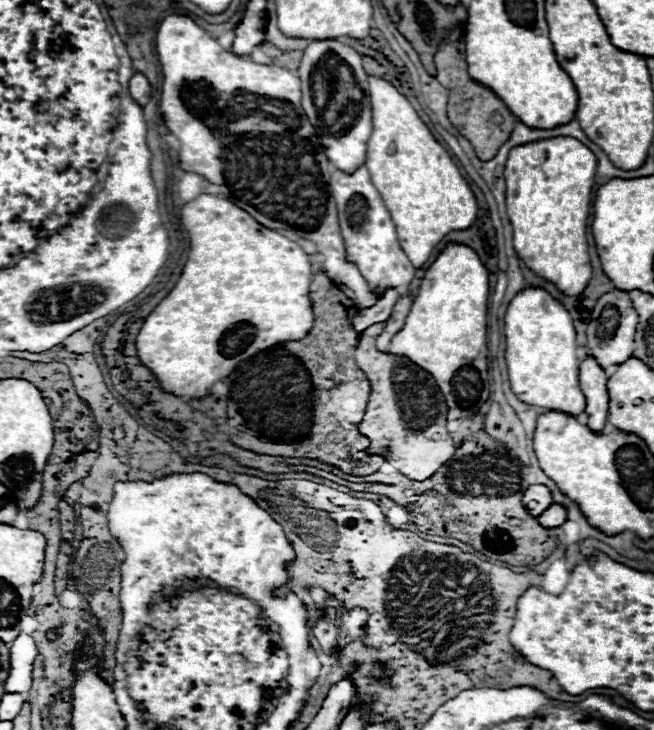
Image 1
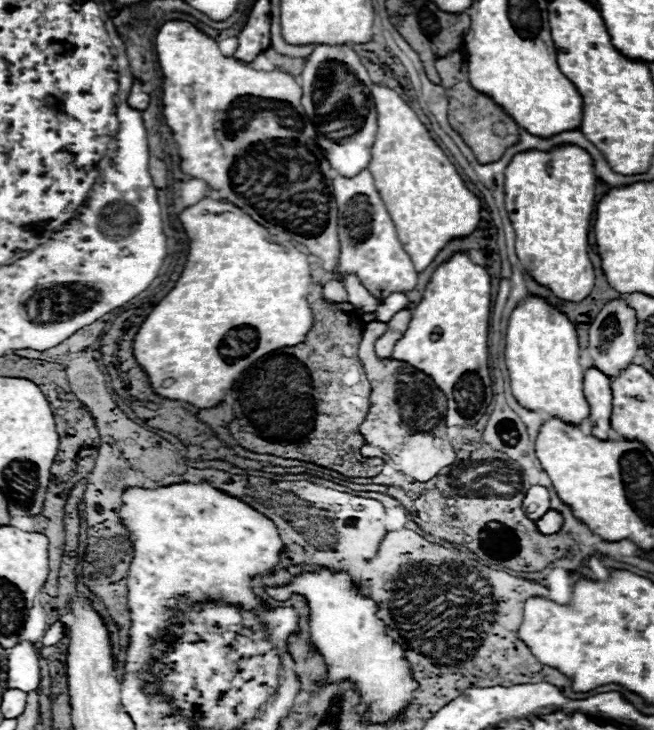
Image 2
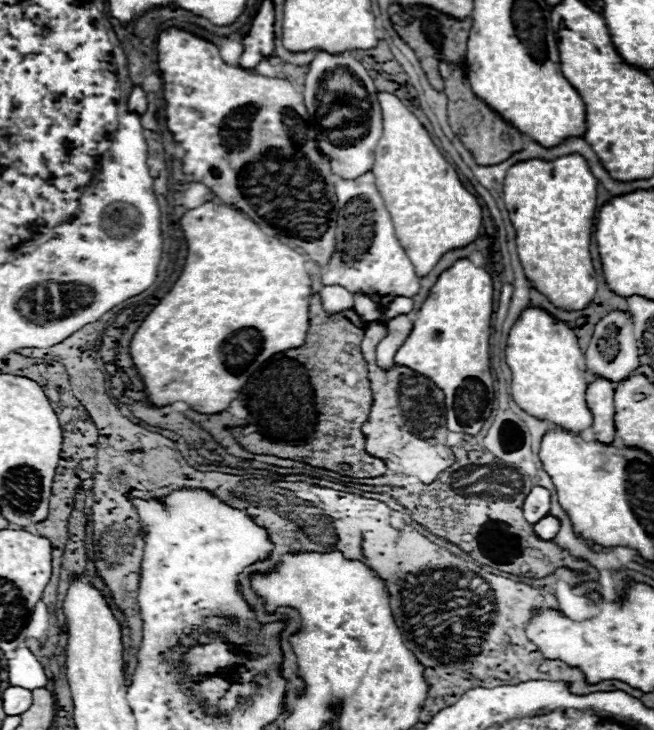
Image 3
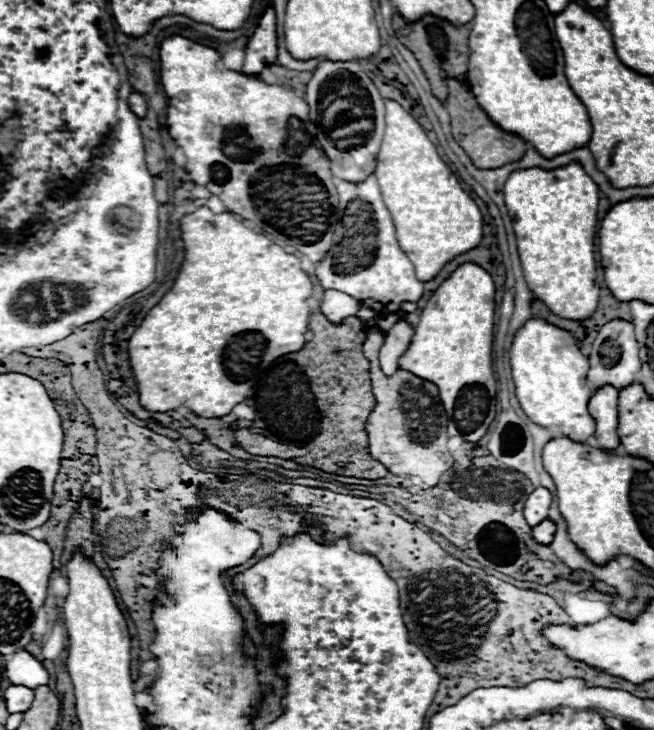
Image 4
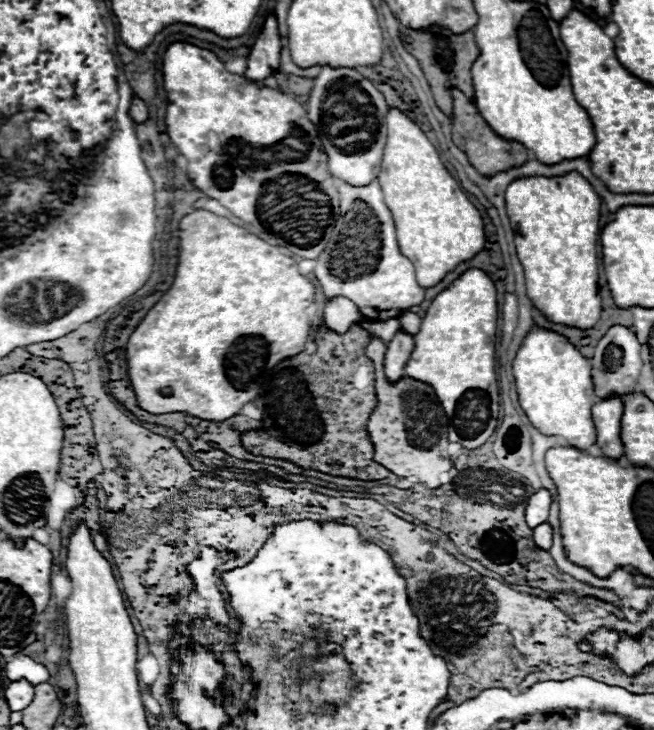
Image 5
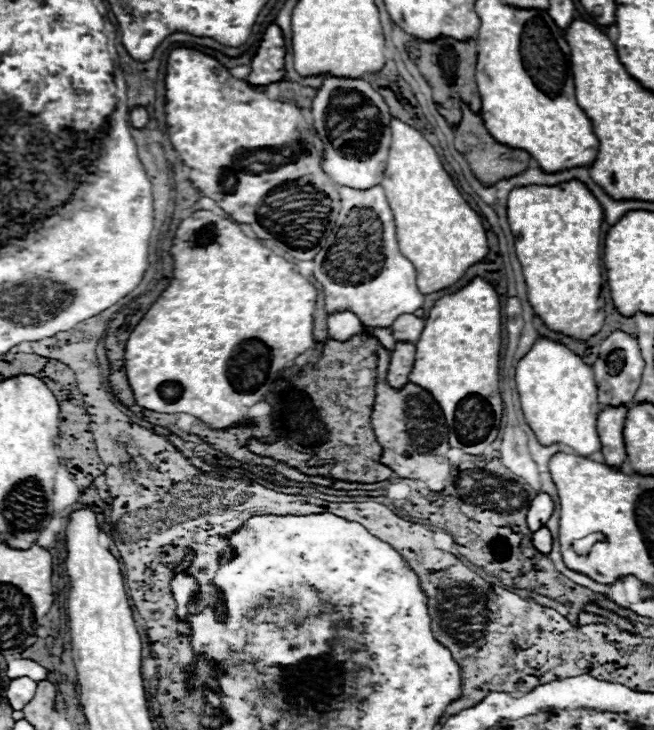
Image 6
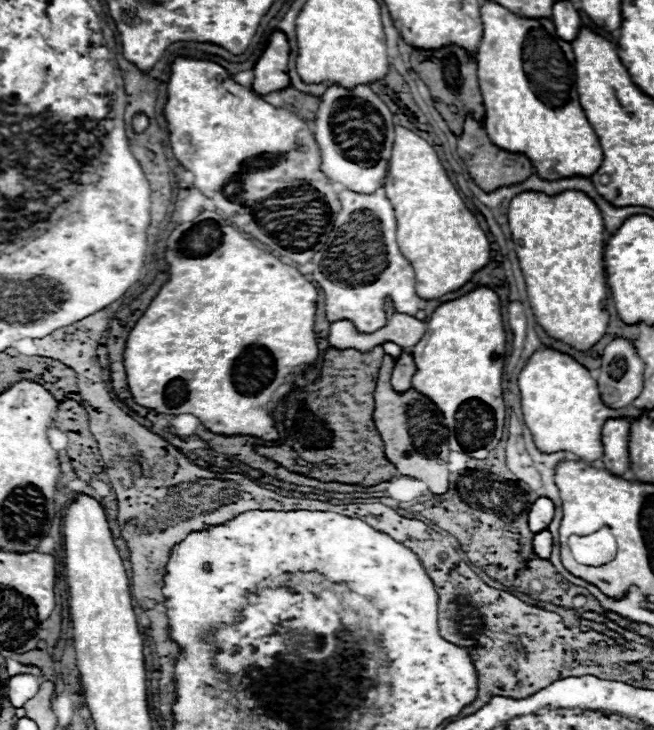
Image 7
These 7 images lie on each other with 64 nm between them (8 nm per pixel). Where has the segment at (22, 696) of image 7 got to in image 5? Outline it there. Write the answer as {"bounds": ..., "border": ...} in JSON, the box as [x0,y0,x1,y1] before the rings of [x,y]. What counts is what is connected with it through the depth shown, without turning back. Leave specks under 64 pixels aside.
{"bounds":[6,680,34,712],"border":[[[26,680],[12,682],[6,690],[6,702],[12,712],[24,710],[32,702],[32,698],[34,698],[34,686],[30,686]]]}

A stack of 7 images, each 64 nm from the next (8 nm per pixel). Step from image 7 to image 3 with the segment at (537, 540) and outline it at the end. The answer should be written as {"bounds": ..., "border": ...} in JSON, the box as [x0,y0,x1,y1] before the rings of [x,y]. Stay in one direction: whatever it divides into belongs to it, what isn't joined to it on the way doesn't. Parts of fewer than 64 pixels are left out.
{"bounds":[534,516,560,540],"border":[[[544,516],[540,522],[534,524],[534,532],[542,538],[542,540],[552,540],[560,530],[560,520],[554,516]]]}

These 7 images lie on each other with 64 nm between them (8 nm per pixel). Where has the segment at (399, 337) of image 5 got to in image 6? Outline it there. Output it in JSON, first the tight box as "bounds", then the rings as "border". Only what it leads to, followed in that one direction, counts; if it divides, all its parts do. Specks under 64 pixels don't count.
{"bounds":[388,342,414,388],"border":[[[396,342],[390,352],[388,384],[392,388],[402,388],[408,382],[408,374],[414,364],[414,342]]]}

